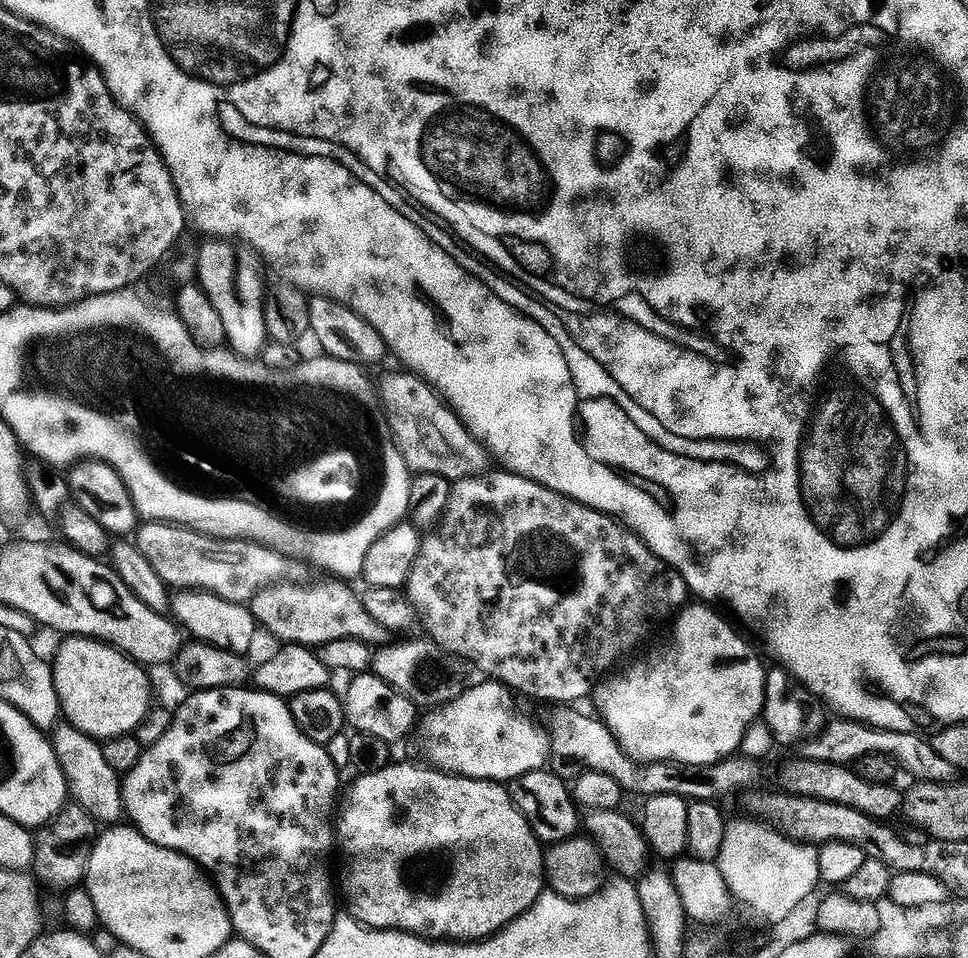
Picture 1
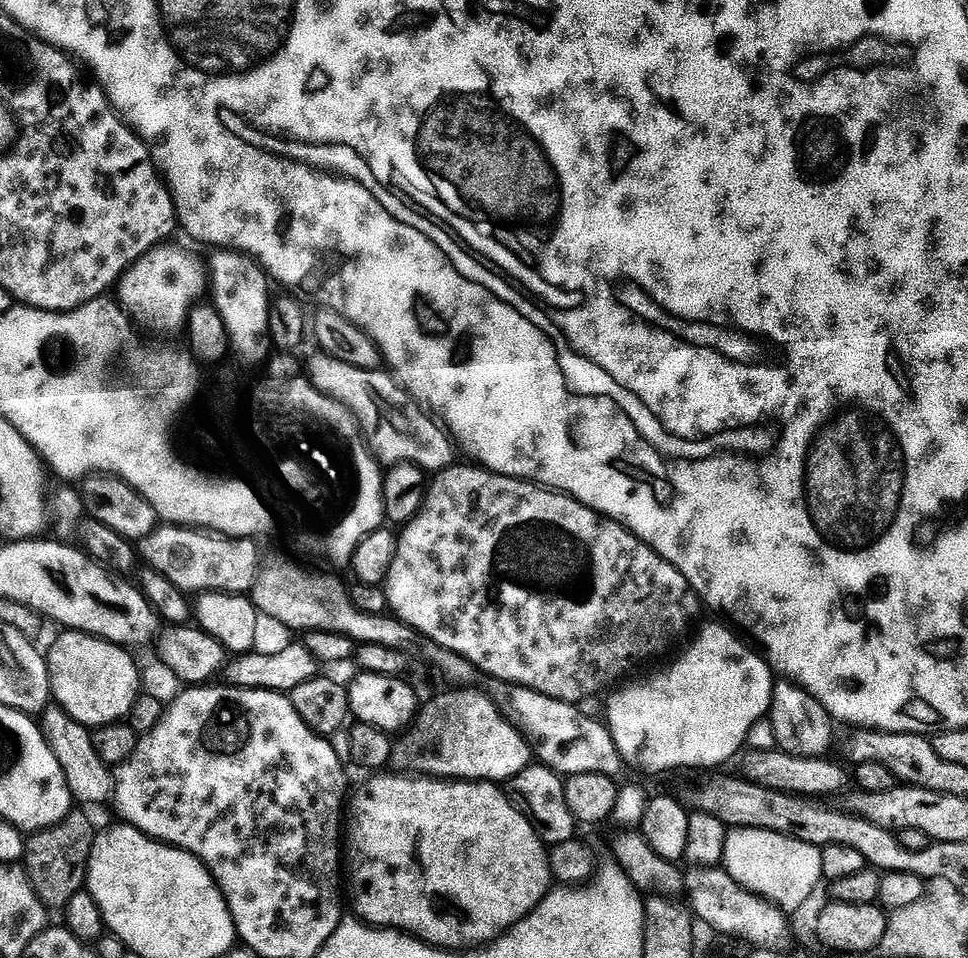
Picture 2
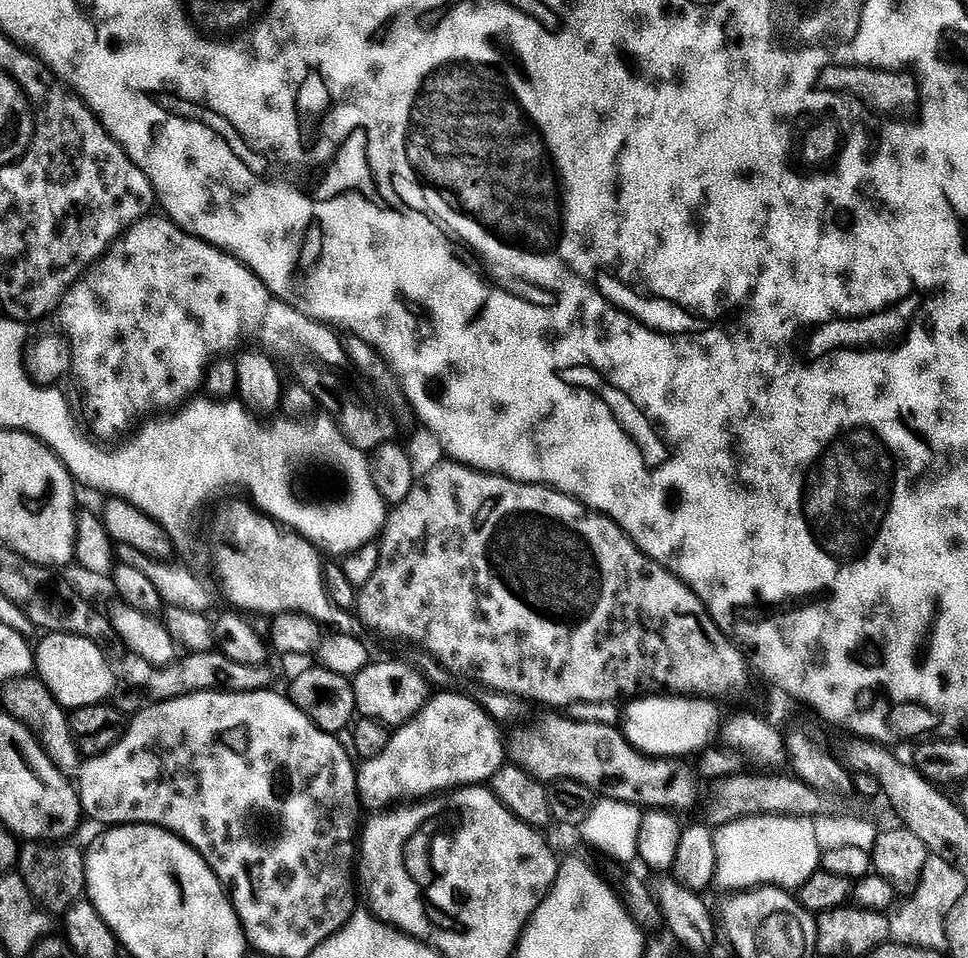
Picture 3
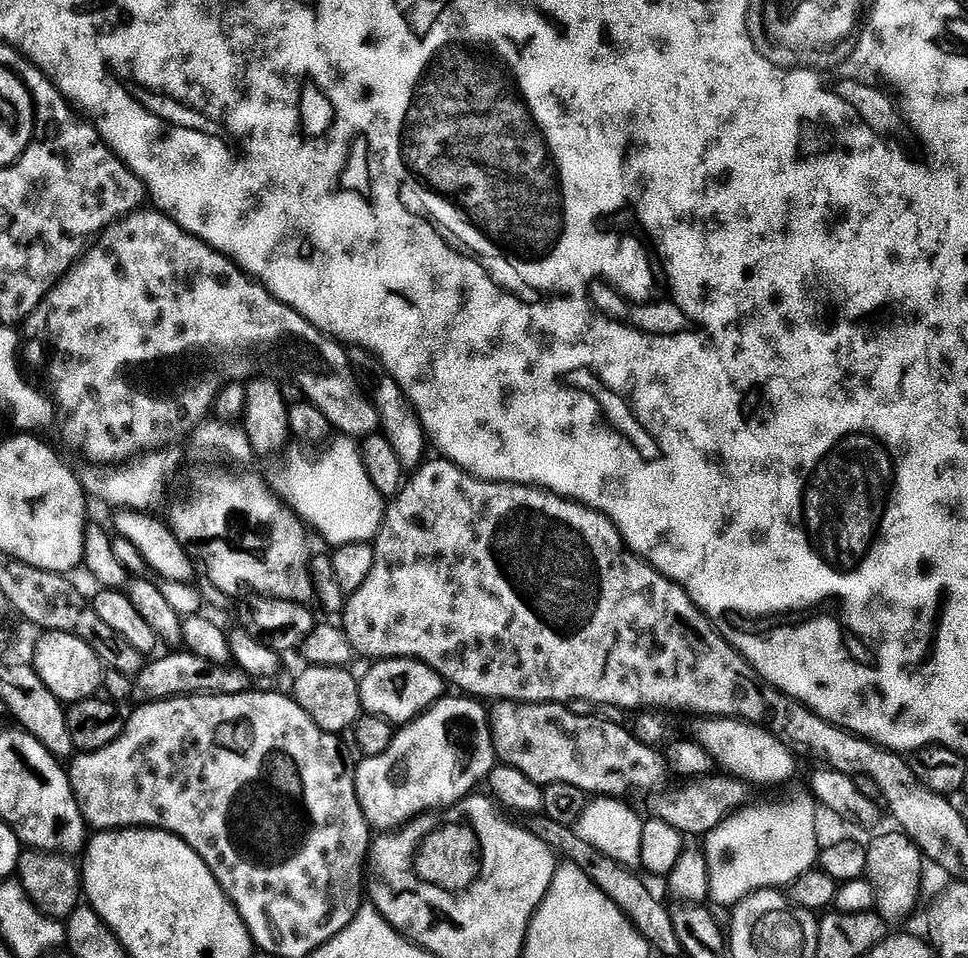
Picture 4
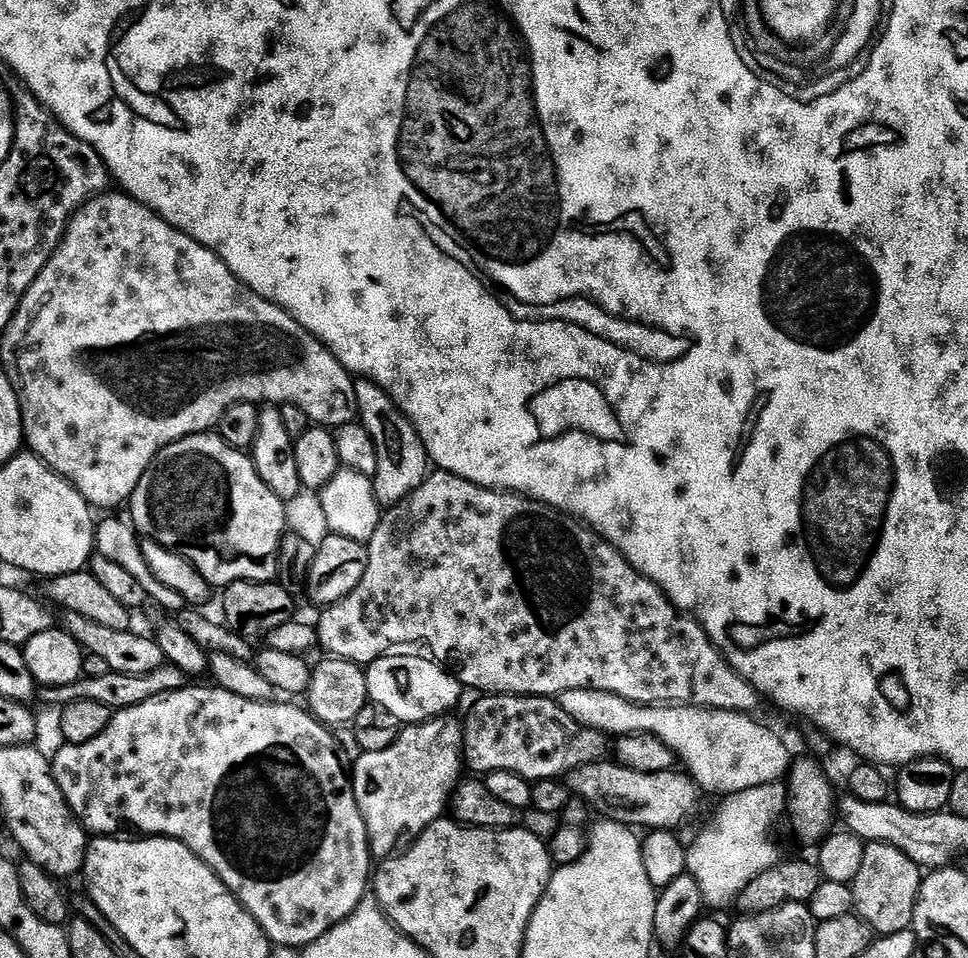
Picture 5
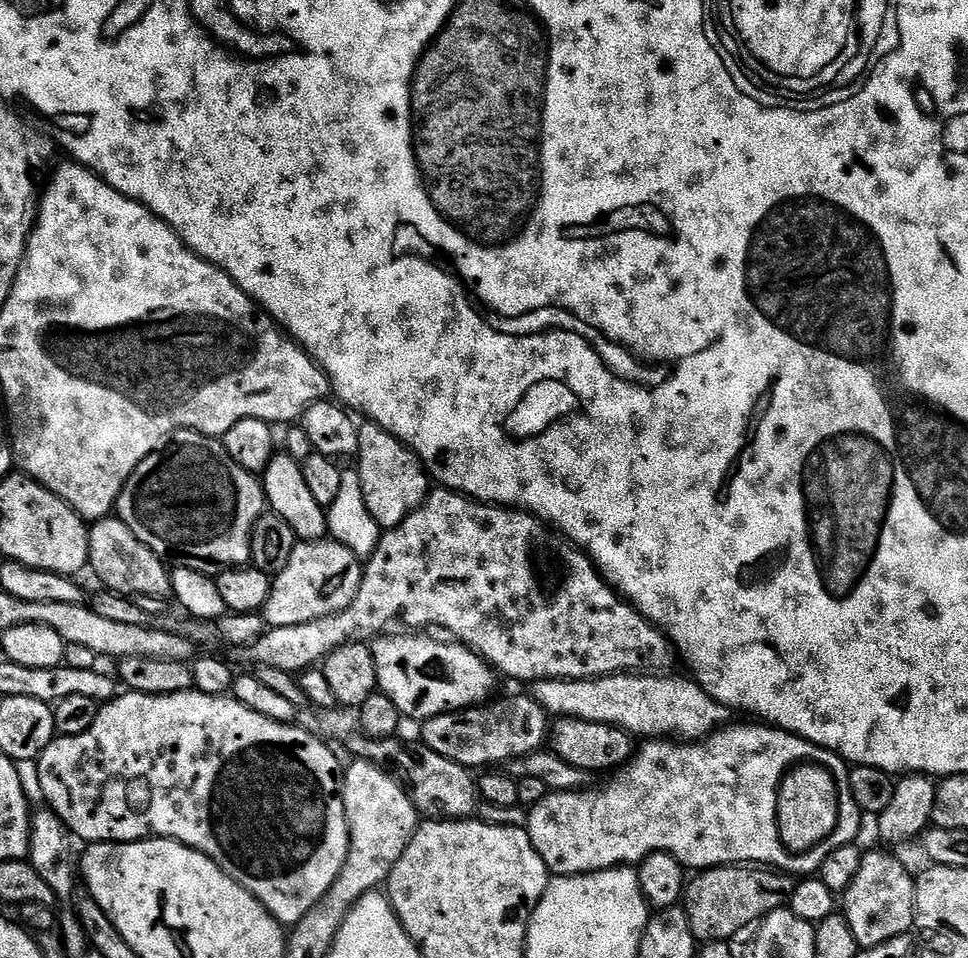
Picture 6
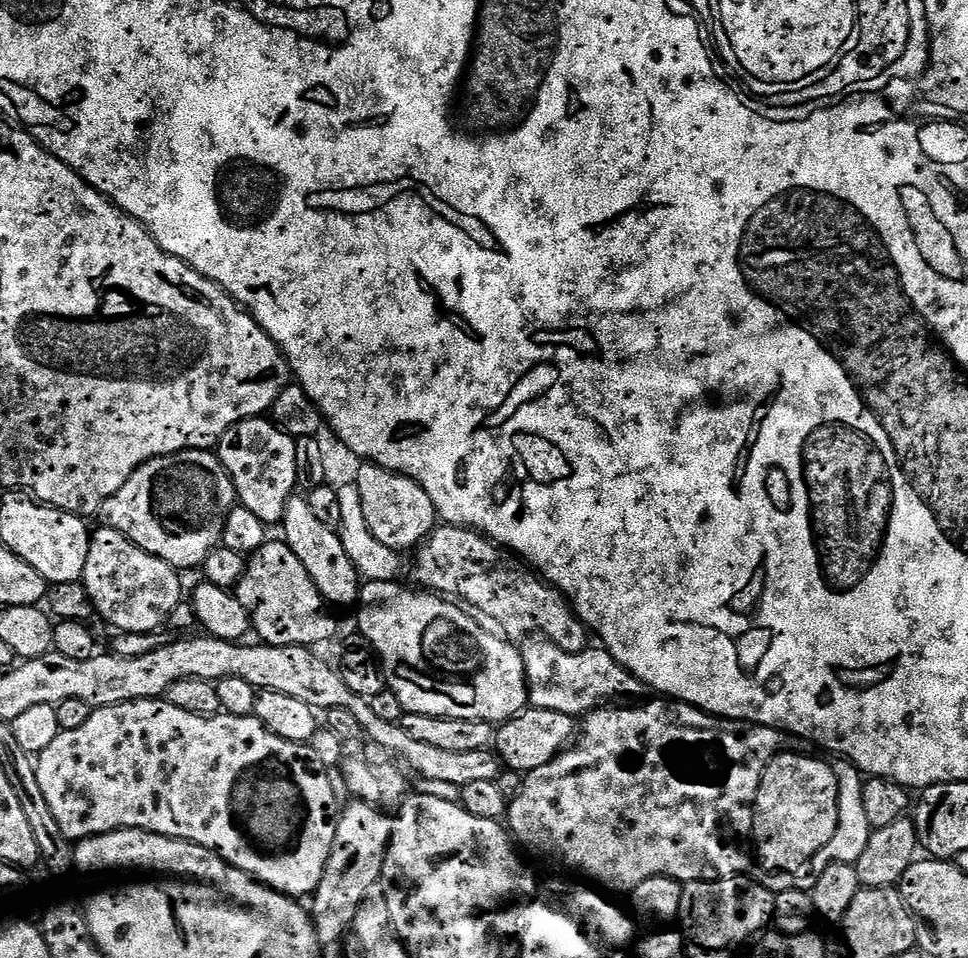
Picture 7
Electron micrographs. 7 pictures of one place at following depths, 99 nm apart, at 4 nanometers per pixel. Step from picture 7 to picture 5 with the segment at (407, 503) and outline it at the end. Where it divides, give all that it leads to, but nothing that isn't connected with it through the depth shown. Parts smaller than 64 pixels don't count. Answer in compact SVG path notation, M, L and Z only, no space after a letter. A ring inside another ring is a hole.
M363 378L356 380L356 397L358 398L359 423L374 438L374 450L378 450L378 470L371 477L372 489L376 501L381 506L401 504L422 482L430 471L428 451L418 434L418 430L404 417L403 410L392 401L387 392L377 384Z

